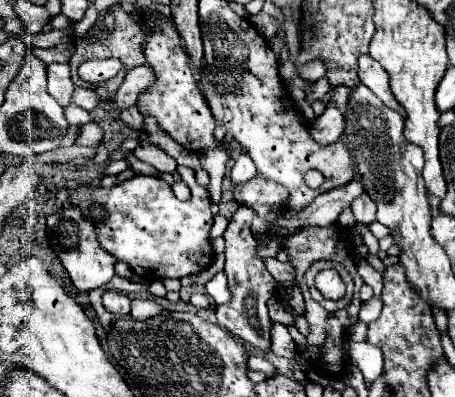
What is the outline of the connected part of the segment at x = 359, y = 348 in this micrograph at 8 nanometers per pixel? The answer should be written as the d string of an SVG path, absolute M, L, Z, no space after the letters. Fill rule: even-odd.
M346 341L344 343L344 357L360 367L364 381L374 381L382 375L382 351L376 345L370 343L356 343L356 341Z

